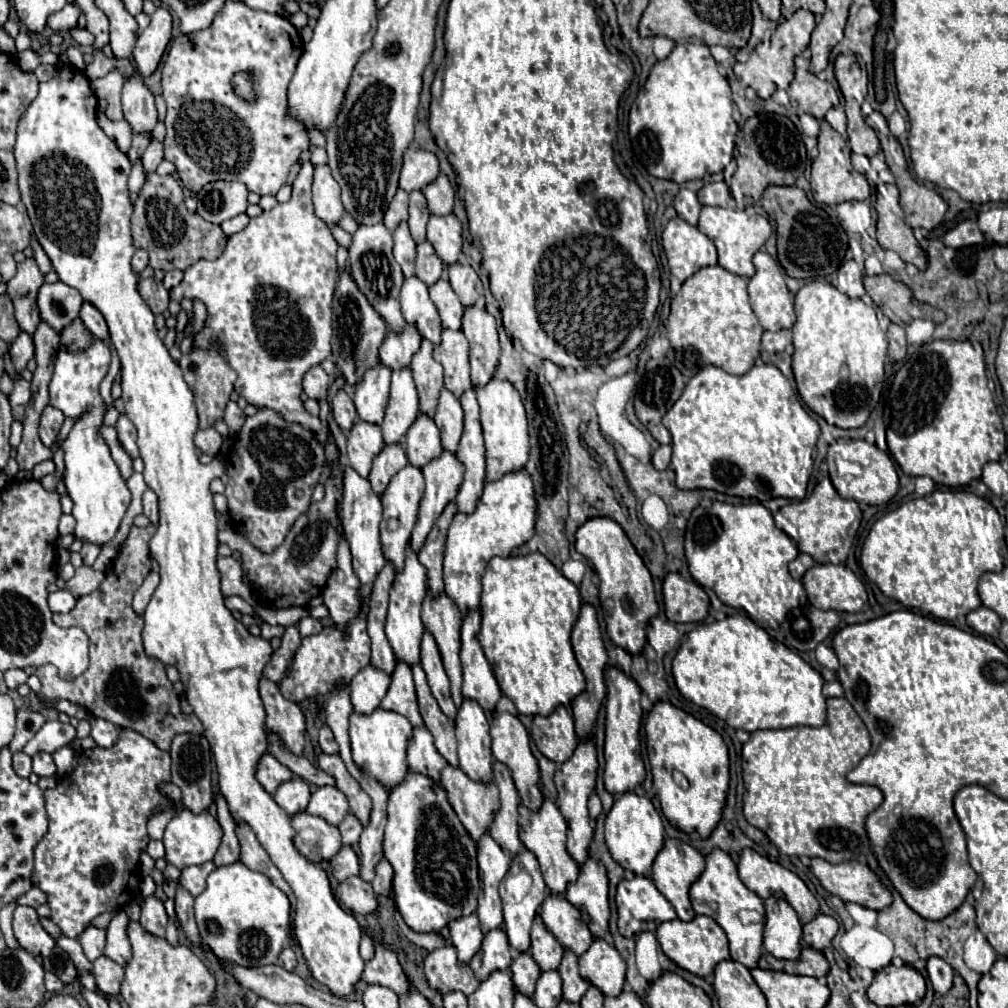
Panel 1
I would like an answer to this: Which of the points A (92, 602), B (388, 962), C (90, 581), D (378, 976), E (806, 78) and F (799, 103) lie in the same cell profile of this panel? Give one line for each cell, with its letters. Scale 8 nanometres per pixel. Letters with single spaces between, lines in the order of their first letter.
A
B D
C
E F

